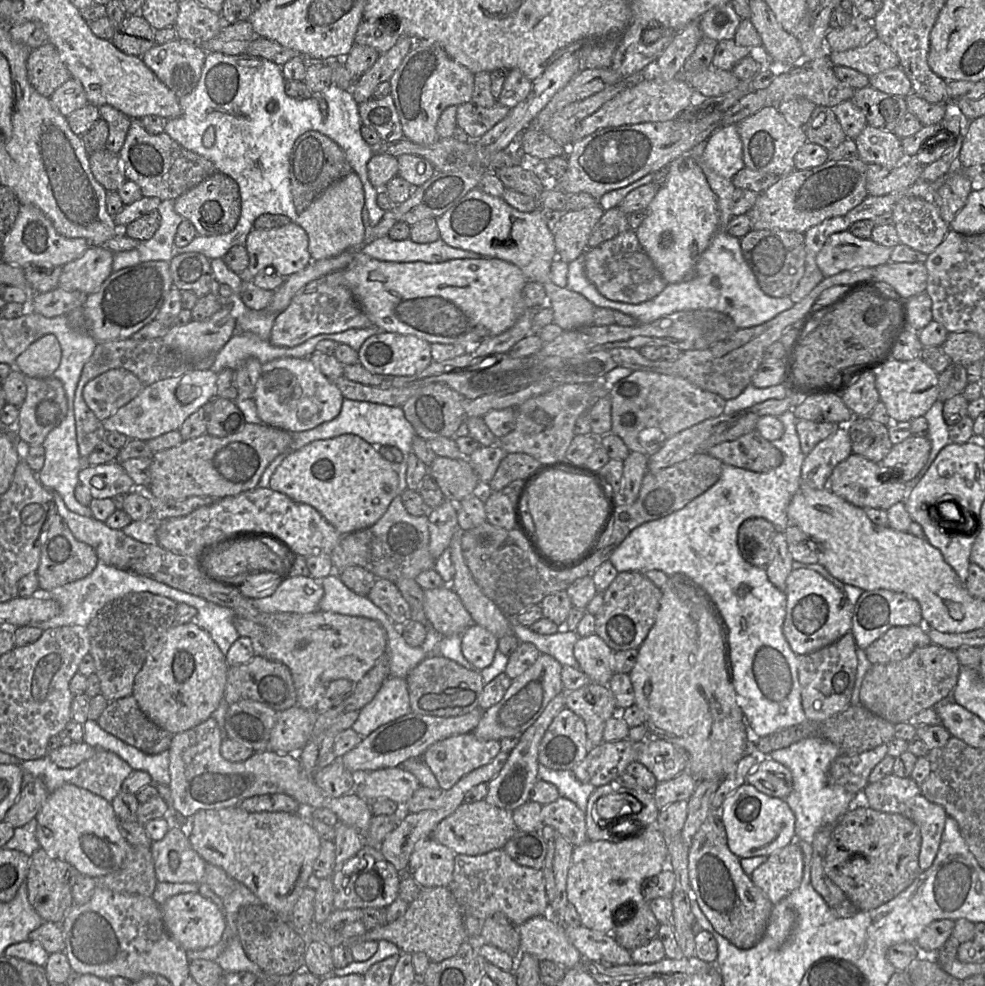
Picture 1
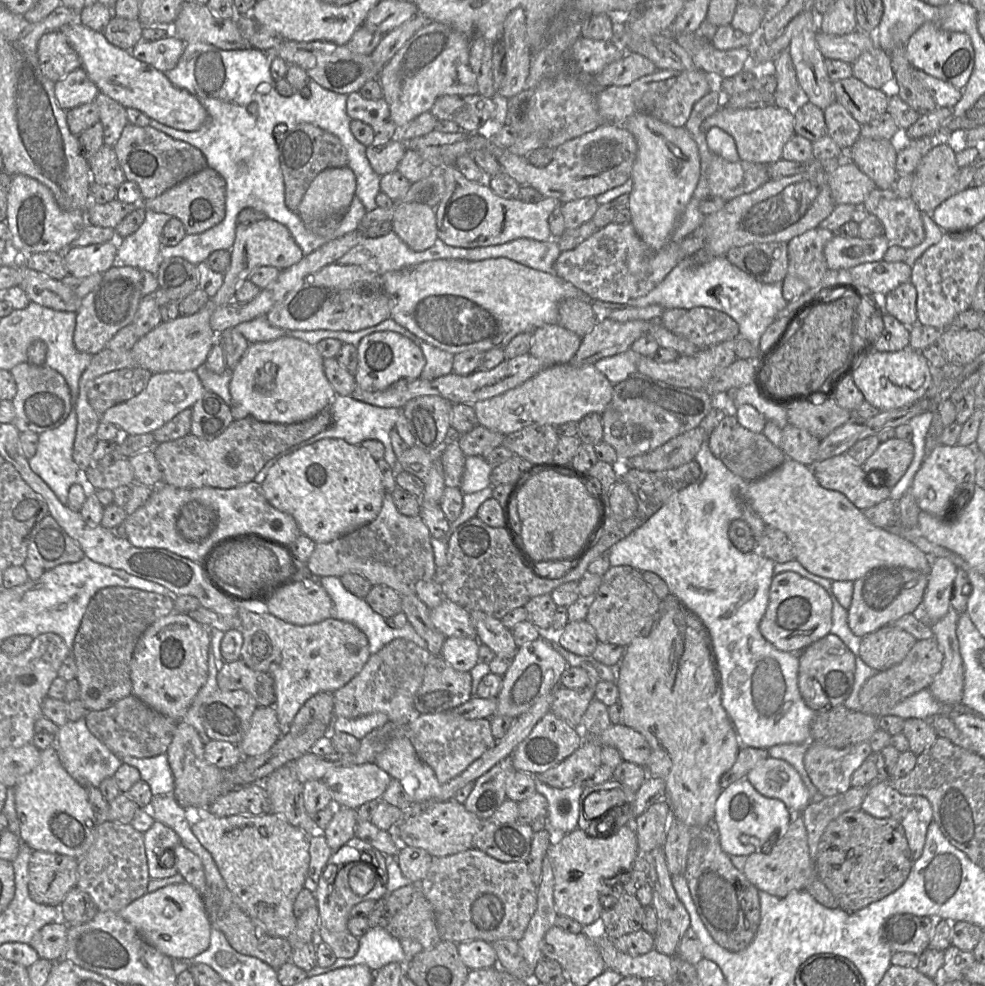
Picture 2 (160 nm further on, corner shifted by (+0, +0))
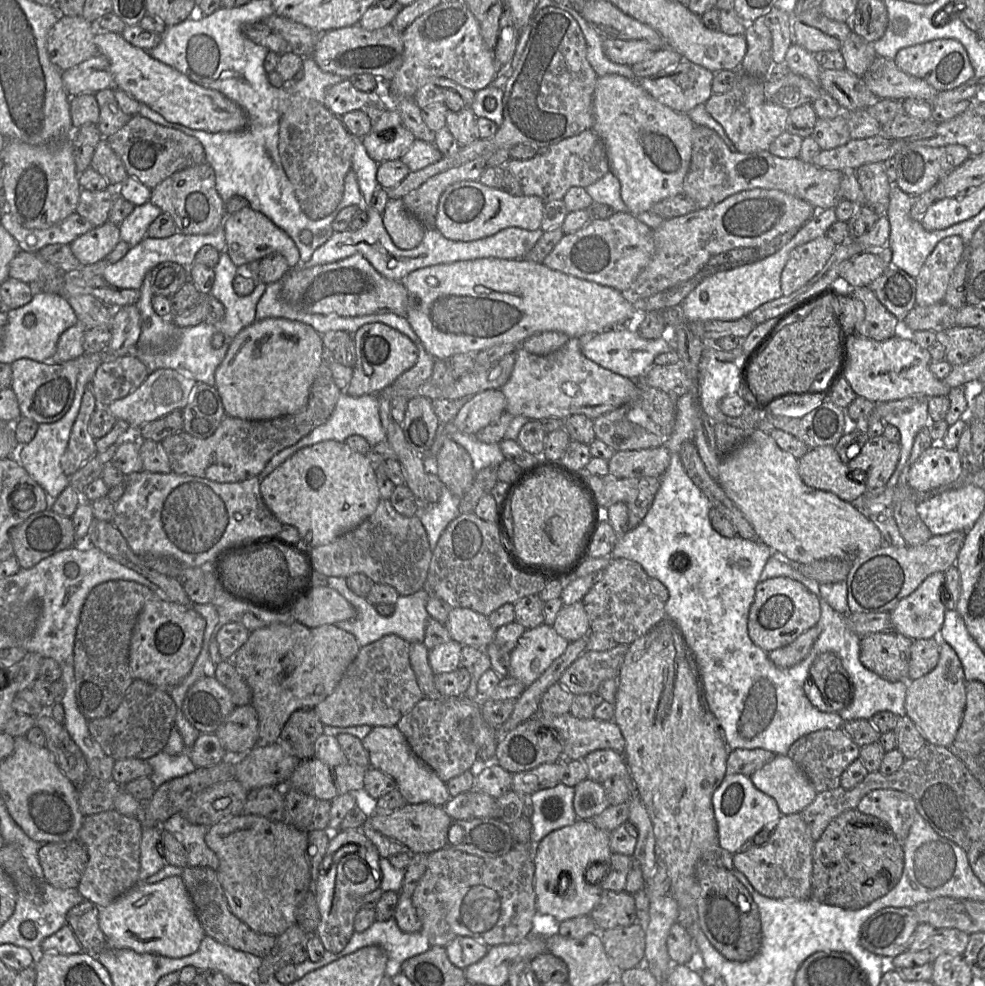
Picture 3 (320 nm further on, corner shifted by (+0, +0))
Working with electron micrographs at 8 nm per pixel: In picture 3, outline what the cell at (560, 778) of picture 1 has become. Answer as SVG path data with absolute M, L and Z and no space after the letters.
M558 784L530 796L533 815L530 844L538 843L553 831L574 824L578 817L574 810L575 788Z

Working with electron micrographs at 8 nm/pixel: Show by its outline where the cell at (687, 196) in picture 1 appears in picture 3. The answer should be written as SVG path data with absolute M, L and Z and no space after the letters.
M617 74L598 77L593 95L594 124L591 128L603 141L610 172L619 180L621 197L632 215L650 211L651 207L666 198L682 193L683 181L688 172L691 153L691 134L694 123L686 113L676 112L655 100L638 83Z

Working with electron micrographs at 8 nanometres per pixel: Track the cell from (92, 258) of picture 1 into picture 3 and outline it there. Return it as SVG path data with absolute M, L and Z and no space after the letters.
M107 221L76 238L70 248L81 265L86 266L104 259L119 241L119 226Z

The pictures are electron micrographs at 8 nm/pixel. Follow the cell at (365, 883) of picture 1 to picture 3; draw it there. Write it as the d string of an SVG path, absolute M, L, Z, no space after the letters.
M361 829L332 831L319 876L313 886L320 922L315 935L324 949L340 953L349 943L354 931L354 920L360 910L360 899L380 888L382 872L378 851Z

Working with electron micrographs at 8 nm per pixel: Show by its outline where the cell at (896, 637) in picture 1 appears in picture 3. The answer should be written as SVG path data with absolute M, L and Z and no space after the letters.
M887 631L862 637L860 662L881 678L891 681L907 681L910 648L914 640L895 631Z

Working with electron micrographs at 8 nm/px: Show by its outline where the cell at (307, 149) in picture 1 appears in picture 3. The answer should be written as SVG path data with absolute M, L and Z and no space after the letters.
M287 93L283 99L279 99L278 111L280 113L279 131L278 131L278 152L282 167L286 176L291 182L295 196L299 202L302 211L311 220L320 220L331 214L339 205L344 193L344 179L347 173L351 170L352 158L354 154L355 144L352 134L346 129L341 121L341 117L334 115L325 105L309 98L305 98L299 94Z

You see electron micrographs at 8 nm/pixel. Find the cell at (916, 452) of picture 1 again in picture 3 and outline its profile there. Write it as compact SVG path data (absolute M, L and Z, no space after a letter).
M884 436L869 438L860 453L850 460L848 467L865 472L868 489L882 488L894 473L900 452L900 443L891 442Z

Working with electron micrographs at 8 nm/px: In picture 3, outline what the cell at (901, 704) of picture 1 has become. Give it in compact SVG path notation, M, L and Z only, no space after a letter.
M939 638L914 640L910 648L907 681L916 680L931 672L938 664L939 653Z

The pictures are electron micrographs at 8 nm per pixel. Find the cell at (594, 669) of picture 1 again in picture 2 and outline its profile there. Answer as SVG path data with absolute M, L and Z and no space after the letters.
M586 620L569 622L555 635L555 641L579 656L592 656L599 642L594 628Z

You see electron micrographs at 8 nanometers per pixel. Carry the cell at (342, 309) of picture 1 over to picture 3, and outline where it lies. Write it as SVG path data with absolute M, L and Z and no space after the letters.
M360 254L309 268L291 268L282 279L282 298L292 307L309 314L337 314L356 317L393 313L406 318L407 291L401 281L381 275Z

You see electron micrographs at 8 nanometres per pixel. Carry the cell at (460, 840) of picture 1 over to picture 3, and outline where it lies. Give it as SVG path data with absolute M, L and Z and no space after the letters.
M407 803L390 814L373 813L369 825L383 835L404 844L412 854L431 854L447 847L447 834L452 821L442 806Z

